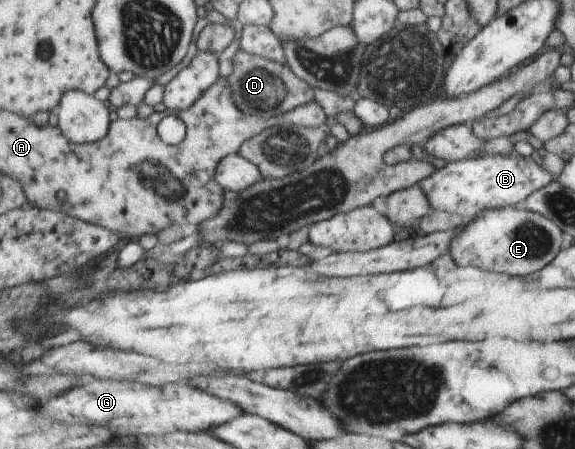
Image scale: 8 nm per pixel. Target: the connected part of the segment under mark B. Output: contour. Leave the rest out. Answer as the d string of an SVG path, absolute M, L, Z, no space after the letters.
M512 151L508 155L488 154L450 162L423 179L418 186L425 191L434 211L458 214L467 223L485 210L521 205L531 193L546 187L554 179L537 156L525 158Z

